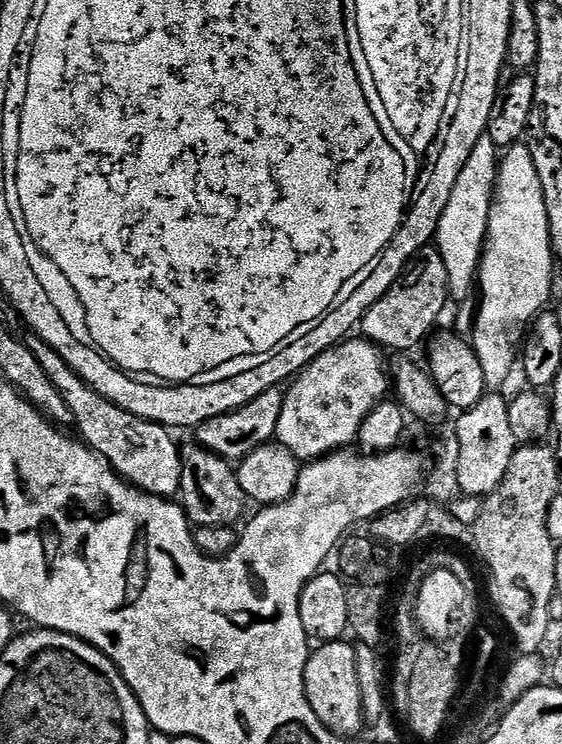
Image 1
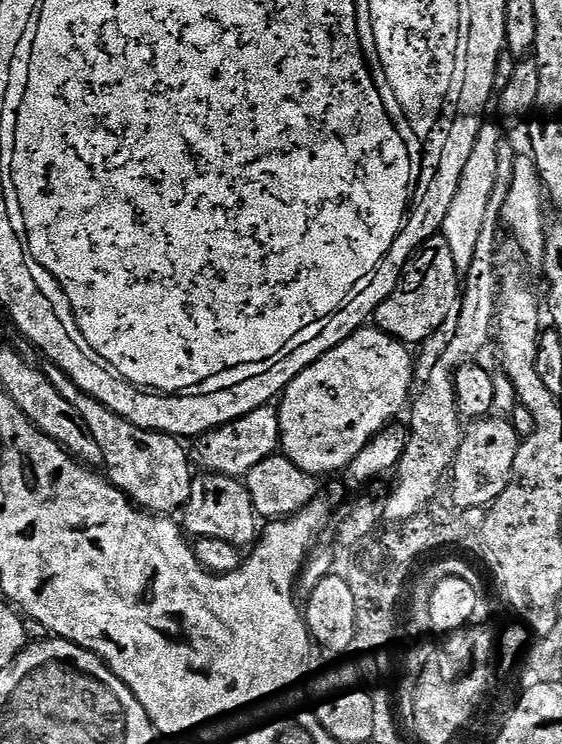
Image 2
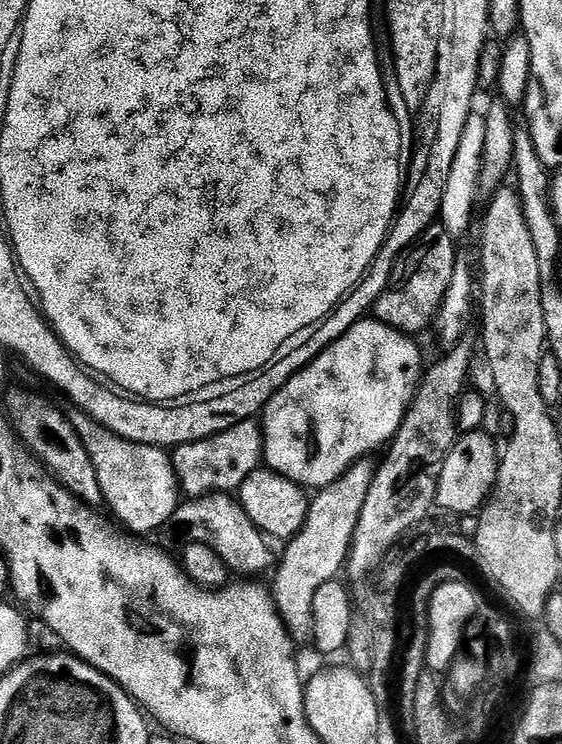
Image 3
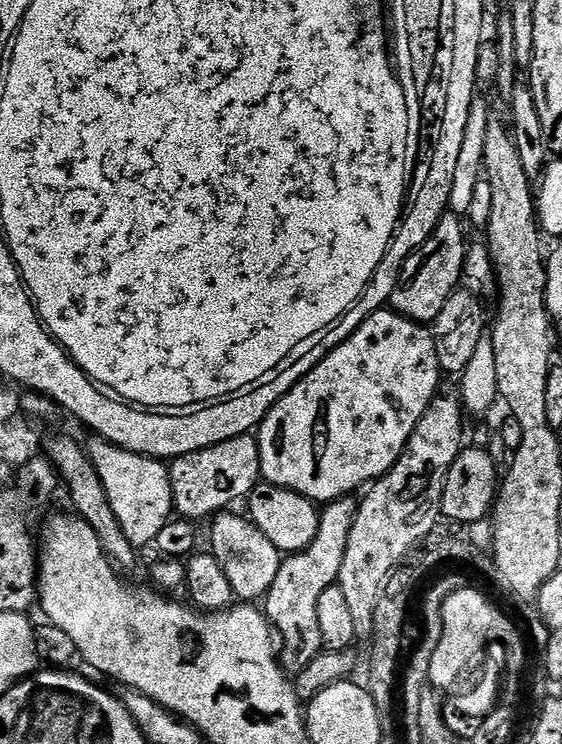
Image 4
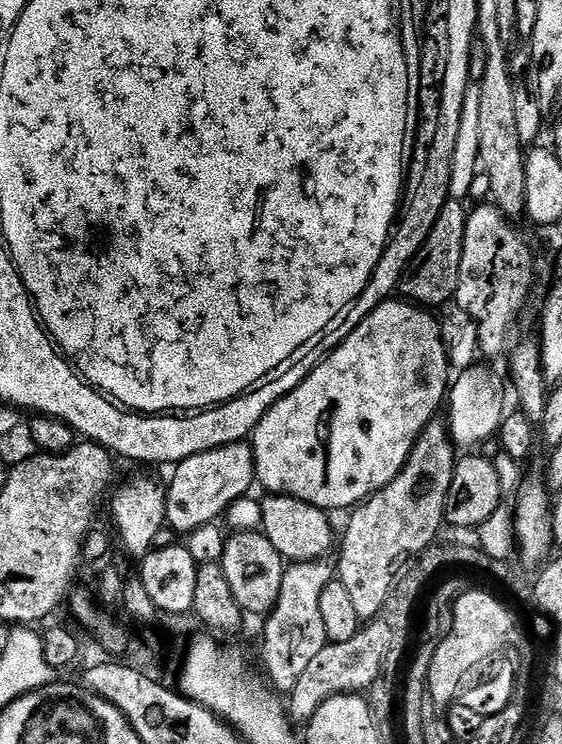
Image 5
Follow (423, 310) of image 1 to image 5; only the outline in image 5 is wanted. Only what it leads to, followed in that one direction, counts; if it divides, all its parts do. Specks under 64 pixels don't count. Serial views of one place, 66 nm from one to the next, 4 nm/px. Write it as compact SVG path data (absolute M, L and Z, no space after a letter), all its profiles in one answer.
M449 199L441 209L428 237L424 240L424 245L412 257L412 263L400 277L398 292L403 299L429 310L436 310L436 307L439 309L447 305L455 297L458 290L458 270L462 266L464 227L468 221L468 212L463 207L465 205L461 201Z

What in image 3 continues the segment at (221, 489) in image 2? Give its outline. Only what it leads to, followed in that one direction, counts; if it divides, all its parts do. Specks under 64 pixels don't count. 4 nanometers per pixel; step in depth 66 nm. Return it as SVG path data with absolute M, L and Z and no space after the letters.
M215 492L212 495L197 496L181 503L170 517L172 536L180 540L181 545L202 542L214 550L218 550L222 560L226 562L229 573L240 578L254 578L258 572L267 570L272 552L268 549L269 541L258 526L246 514L235 495L227 492Z

